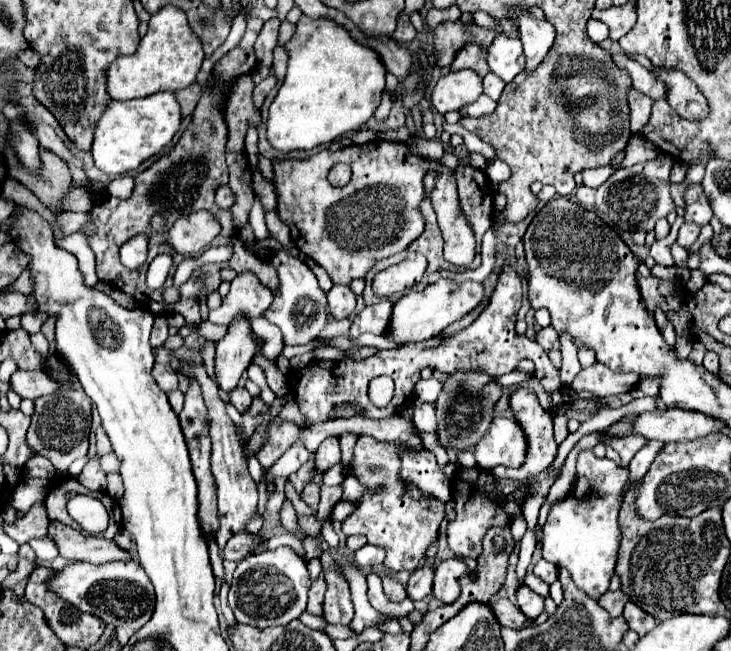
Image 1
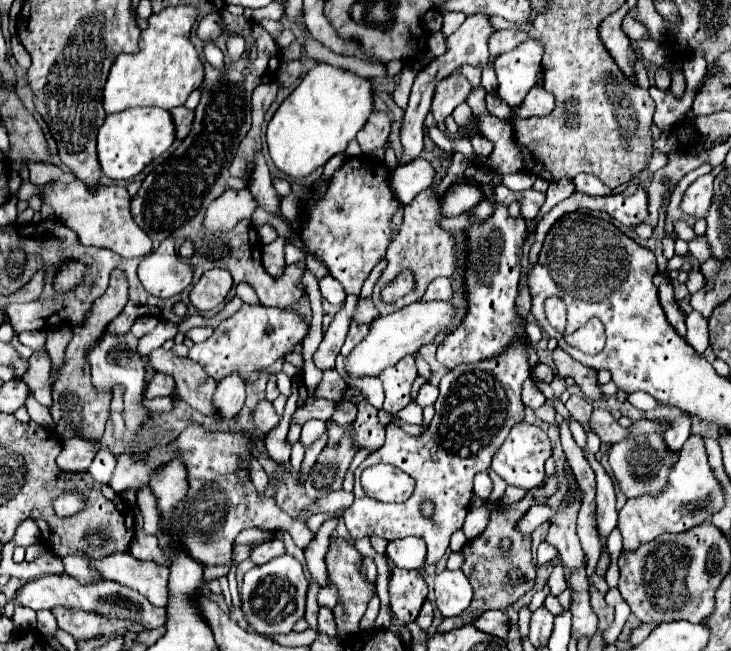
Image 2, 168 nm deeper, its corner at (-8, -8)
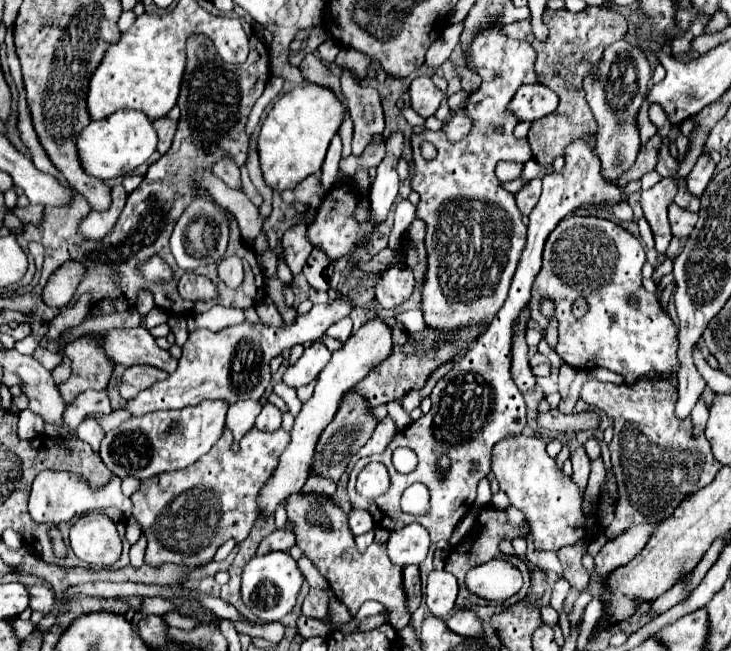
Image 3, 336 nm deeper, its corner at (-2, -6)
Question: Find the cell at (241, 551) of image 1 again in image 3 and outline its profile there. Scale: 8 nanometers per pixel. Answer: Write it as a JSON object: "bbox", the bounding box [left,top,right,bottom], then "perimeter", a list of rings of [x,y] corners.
{"bbox":[257,530,295,556],"perimeter":[[[275,530],[271,532],[267,538],[261,540],[259,548],[257,548],[257,556],[281,550],[281,552],[289,552],[289,548],[295,544],[295,534],[287,532],[287,530]]]}

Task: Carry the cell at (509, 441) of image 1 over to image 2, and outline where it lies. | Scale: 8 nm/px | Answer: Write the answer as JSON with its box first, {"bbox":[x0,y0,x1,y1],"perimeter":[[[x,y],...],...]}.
{"bbox":[493,424,551,490],"perimeter":[[[515,424],[515,428],[511,428],[507,440],[503,442],[503,446],[499,448],[499,452],[495,452],[493,456],[493,470],[509,484],[515,488],[523,488],[523,490],[531,490],[537,488],[543,480],[545,480],[545,460],[551,456],[551,442],[549,436],[533,424]]]}

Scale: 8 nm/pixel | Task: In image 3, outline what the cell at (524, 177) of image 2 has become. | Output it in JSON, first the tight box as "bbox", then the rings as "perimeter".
{"bbox":[521,160,551,180],"perimeter":[[[529,160],[523,164],[523,172],[521,172],[521,180],[533,180],[533,178],[543,178],[545,174],[551,172],[551,166],[541,166],[535,160]]]}

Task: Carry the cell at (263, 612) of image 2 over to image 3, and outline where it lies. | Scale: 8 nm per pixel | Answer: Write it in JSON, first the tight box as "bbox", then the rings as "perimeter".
{"bbox":[241,552,303,622],"perimeter":[[[269,552],[265,556],[255,556],[243,568],[241,598],[257,618],[261,618],[263,622],[275,622],[293,610],[301,584],[303,574],[297,568],[297,562],[289,556],[289,552]]]}

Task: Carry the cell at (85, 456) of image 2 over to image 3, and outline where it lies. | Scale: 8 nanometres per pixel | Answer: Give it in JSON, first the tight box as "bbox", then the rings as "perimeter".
{"bbox":[89,408,131,432],"perimeter":[[[119,408],[119,410],[113,410],[111,414],[89,414],[89,418],[95,418],[97,422],[99,422],[99,426],[103,428],[103,432],[109,432],[109,430],[113,430],[113,428],[117,428],[125,418],[129,418],[131,414],[127,412],[127,410],[123,410],[123,408]]]}

